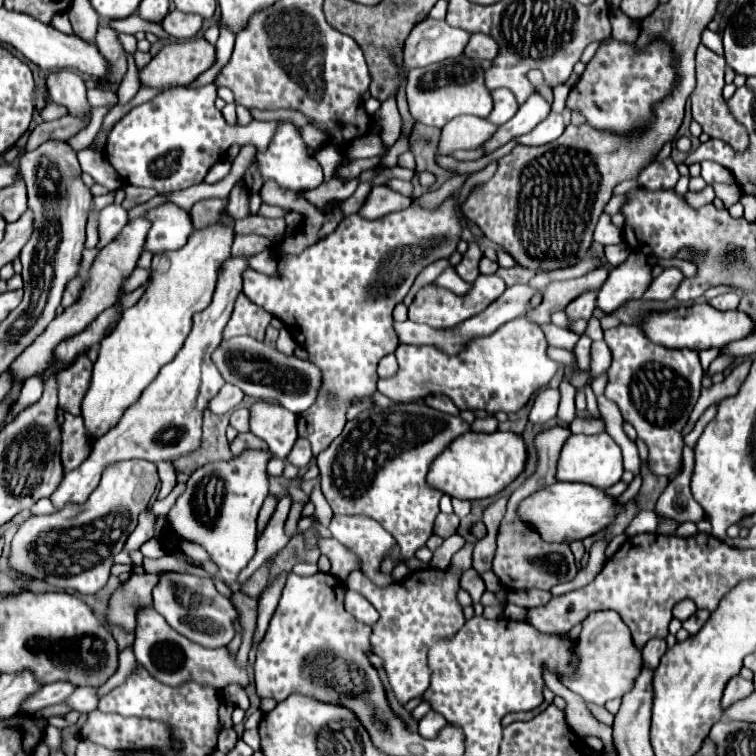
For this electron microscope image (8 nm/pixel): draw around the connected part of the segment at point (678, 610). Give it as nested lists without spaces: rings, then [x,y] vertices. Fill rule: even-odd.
[[[682,599],[682,601],[680,601],[678,605],[674,605],[674,609],[672,609],[674,617],[680,619],[680,621],[686,621],[690,615],[694,615],[694,611],[696,611],[696,605],[694,605],[692,599]]]

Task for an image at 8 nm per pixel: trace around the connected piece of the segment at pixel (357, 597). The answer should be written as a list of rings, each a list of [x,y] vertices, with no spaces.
[[[348,589],[346,591],[346,609],[356,617],[356,619],[360,619],[362,623],[366,623],[366,625],[374,625],[378,619],[380,619],[380,615],[378,615],[378,611],[360,595],[360,593],[356,593],[356,591],[352,591],[352,589]]]

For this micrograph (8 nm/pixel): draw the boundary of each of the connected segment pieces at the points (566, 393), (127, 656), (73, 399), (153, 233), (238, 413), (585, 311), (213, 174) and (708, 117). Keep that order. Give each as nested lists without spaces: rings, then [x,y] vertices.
[[[564,369],[564,379],[560,383],[562,401],[560,401],[560,407],[558,407],[558,419],[560,419],[562,425],[568,425],[576,417],[576,407],[574,407],[574,393],[576,393],[576,389],[568,383],[570,375],[574,375],[574,369]]]
[[[126,647],[126,649],[120,653],[120,657],[118,657],[118,669],[116,669],[116,673],[112,675],[112,679],[110,679],[104,687],[108,687],[108,691],[112,691],[114,687],[122,685],[122,683],[126,681],[126,677],[132,675],[134,671],[136,671],[136,659],[134,659],[132,649]]]
[[[86,355],[78,357],[74,365],[60,371],[58,373],[60,409],[72,415],[80,415],[80,401],[90,387],[90,379],[92,379],[92,361]]]
[[[162,203],[146,211],[146,217],[152,221],[152,229],[148,233],[144,249],[152,253],[184,247],[190,233],[194,231],[190,213],[174,203]]]
[[[236,409],[236,411],[232,413],[232,417],[230,417],[230,425],[232,425],[234,429],[238,429],[240,433],[250,431],[250,427],[248,427],[248,409]]]
[[[590,291],[590,293],[580,295],[576,301],[572,301],[564,311],[566,311],[570,321],[576,321],[576,319],[586,319],[588,321],[592,317],[594,303],[596,303],[596,293]]]
[[[222,159],[222,161],[218,161],[212,169],[210,169],[210,173],[208,173],[208,177],[206,177],[206,183],[216,183],[216,181],[220,181],[222,177],[226,177],[228,175],[228,171],[230,171],[230,161],[228,159]]]
[[[704,45],[698,47],[698,51],[696,51],[696,77],[698,77],[698,83],[696,83],[696,87],[694,87],[692,95],[690,95],[690,101],[692,101],[692,117],[702,125],[704,133],[708,133],[714,139],[722,139],[734,151],[744,153],[748,149],[748,145],[750,145],[750,139],[748,139],[746,127],[740,121],[734,119],[734,115],[728,109],[726,99],[722,97],[722,89],[724,89],[724,69],[726,69],[724,57],[716,55],[714,51],[710,51]]]

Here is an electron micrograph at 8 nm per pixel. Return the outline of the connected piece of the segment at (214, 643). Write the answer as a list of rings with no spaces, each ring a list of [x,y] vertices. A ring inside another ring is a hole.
[[[164,573],[152,595],[154,595],[154,609],[168,621],[168,625],[176,633],[188,637],[192,643],[204,647],[226,647],[234,639],[234,621],[238,617],[238,611],[224,595],[218,593],[212,579],[196,575]]]

